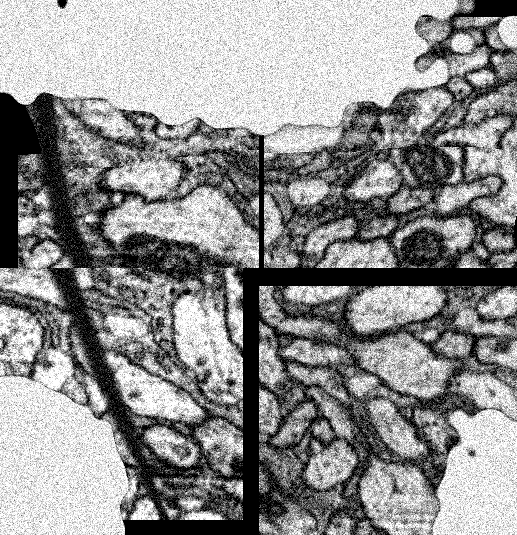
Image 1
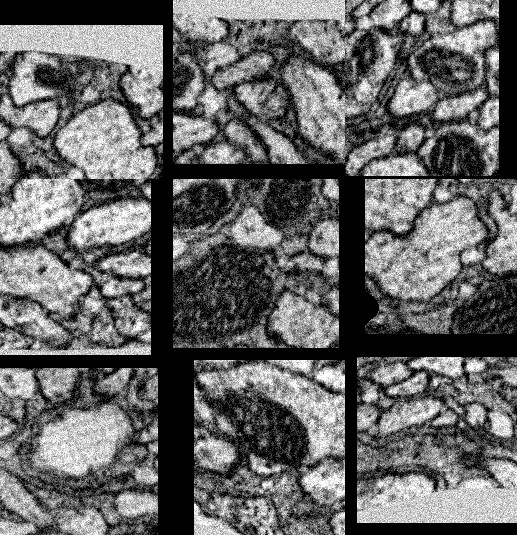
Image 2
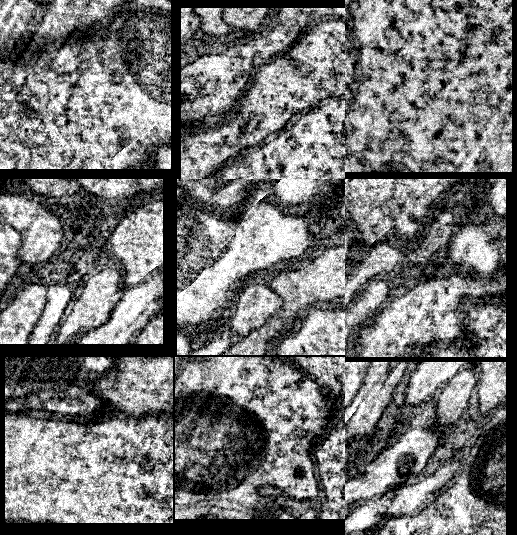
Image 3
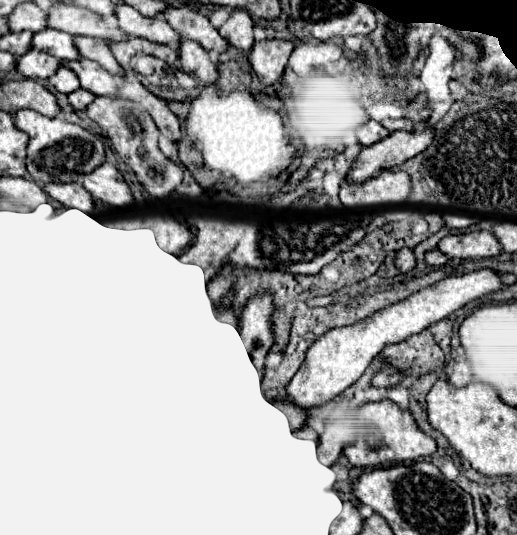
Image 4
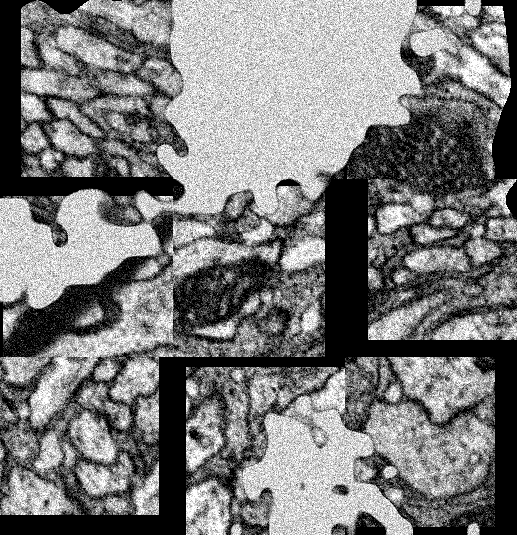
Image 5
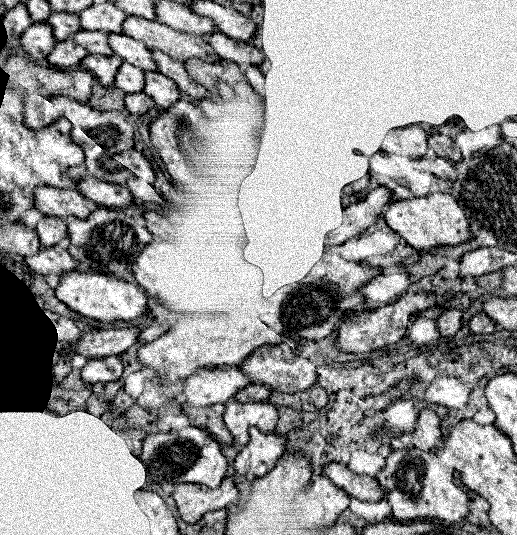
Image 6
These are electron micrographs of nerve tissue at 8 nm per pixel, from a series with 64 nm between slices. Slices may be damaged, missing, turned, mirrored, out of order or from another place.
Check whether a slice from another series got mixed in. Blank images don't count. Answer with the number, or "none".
3

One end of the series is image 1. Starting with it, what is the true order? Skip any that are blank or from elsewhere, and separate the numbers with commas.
1, 4, 5, 2, 6

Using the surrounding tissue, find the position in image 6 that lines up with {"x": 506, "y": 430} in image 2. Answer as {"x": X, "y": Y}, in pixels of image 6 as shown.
{"x": 415, "y": 333}

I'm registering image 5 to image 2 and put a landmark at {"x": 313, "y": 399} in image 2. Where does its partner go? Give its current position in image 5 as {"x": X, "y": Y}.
{"x": 167, "y": 286}

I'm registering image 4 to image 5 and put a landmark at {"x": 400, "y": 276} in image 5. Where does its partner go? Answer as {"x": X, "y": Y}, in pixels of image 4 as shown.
{"x": 437, "y": 259}

